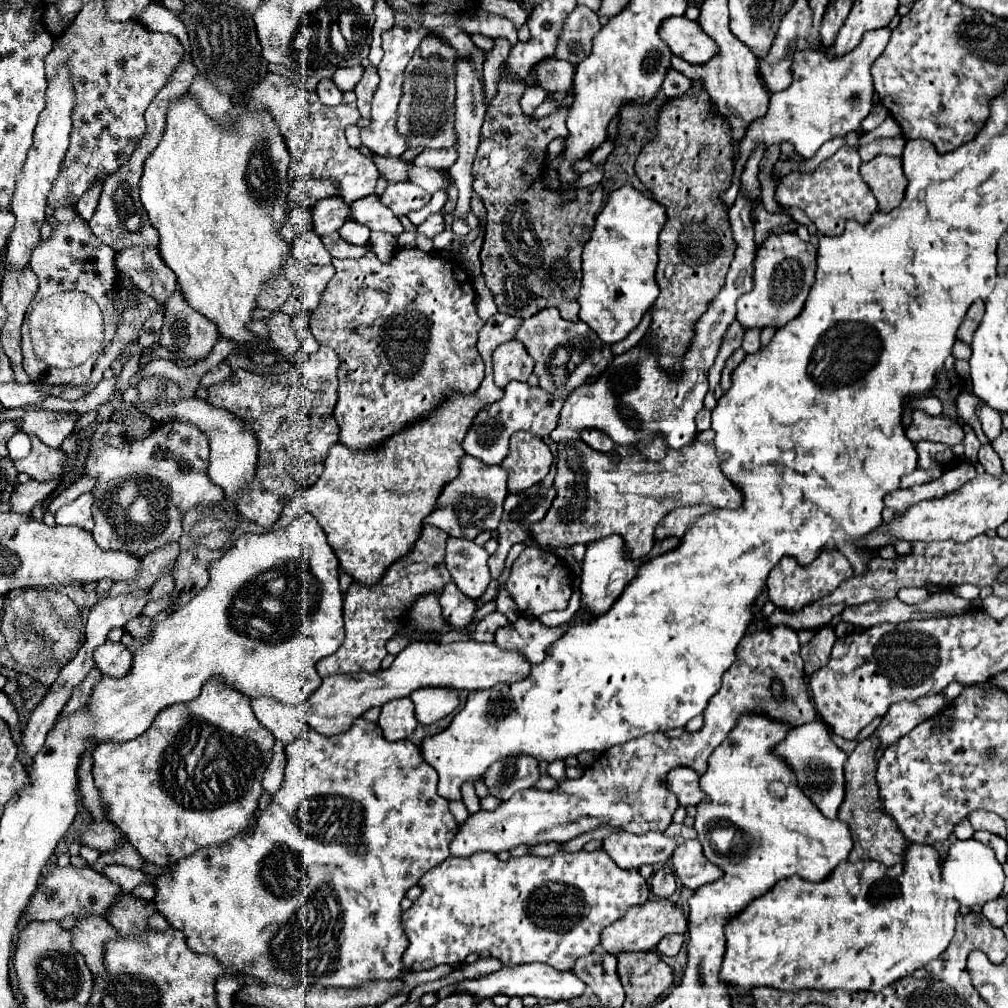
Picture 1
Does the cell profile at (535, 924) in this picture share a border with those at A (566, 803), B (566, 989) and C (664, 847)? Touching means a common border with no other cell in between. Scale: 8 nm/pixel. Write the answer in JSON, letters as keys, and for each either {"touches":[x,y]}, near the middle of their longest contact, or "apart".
{"A":{"touches":[474,855]},"B":{"touches":[540,962]},"C":{"touches":[616,862]}}

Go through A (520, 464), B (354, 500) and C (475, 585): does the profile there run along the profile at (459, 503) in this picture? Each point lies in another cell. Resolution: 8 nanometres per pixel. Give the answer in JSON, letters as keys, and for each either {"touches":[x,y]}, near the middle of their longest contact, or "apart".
{"A":{"touches":[507,477]},"B":{"touches":[442,488]},"C":{"touches":[461,536]}}

